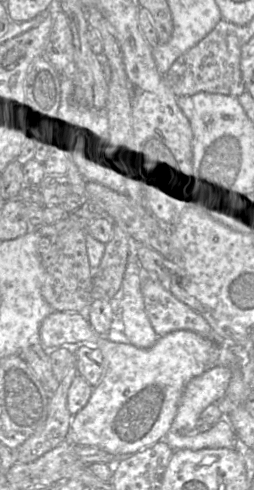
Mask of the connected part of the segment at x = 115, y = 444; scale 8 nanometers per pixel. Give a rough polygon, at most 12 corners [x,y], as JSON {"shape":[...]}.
{"shape":[[76,312],[41,322],[44,349],[96,345],[103,375],[67,440],[129,456],[163,441],[185,386],[216,366],[188,330],[150,348]]}

